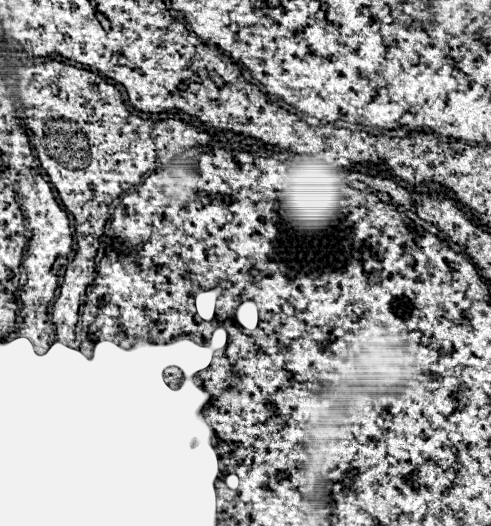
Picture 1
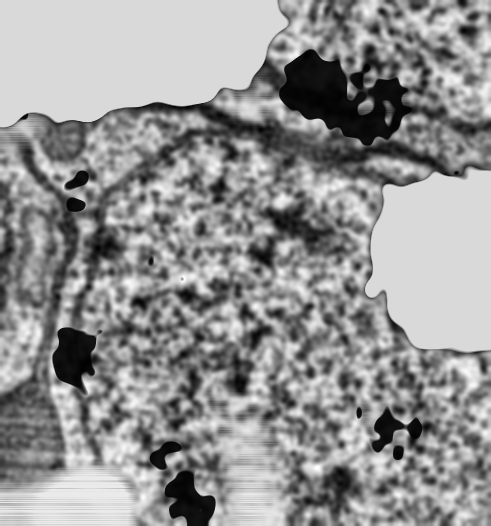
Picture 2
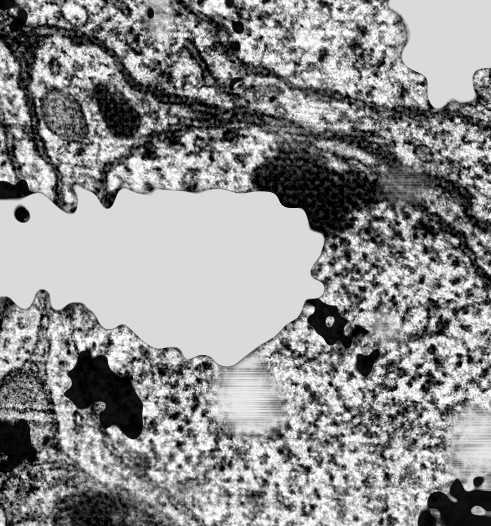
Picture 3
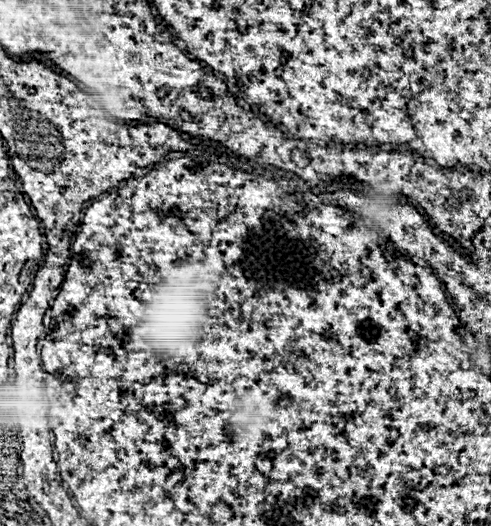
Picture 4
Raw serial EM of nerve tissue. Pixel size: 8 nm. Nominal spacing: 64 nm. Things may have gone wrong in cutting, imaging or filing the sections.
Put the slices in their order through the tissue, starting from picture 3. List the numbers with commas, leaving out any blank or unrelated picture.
3, 1, 4, 2

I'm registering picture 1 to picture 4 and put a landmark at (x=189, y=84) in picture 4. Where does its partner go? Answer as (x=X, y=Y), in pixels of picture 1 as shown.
(x=210, y=70)

